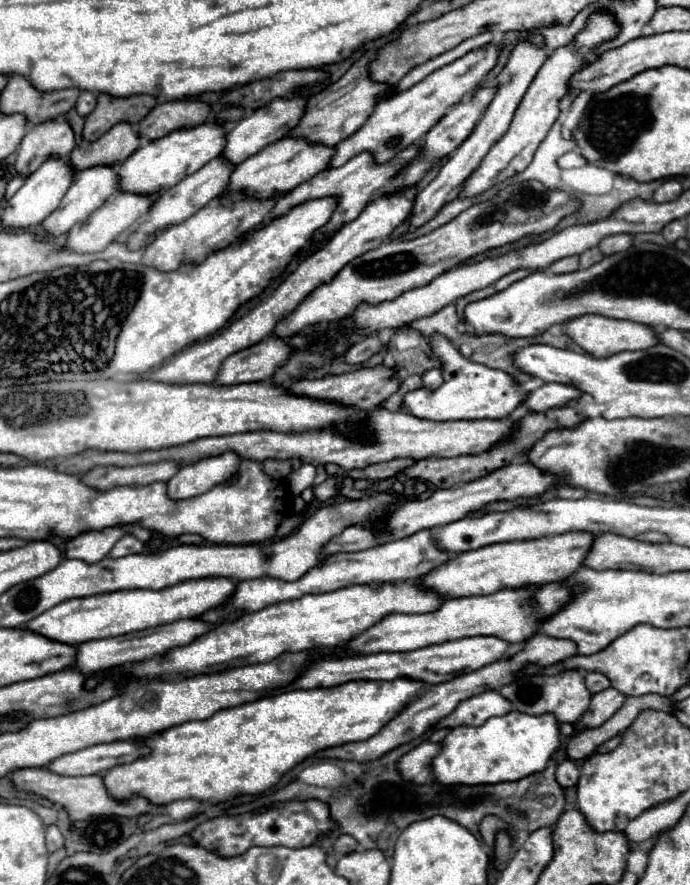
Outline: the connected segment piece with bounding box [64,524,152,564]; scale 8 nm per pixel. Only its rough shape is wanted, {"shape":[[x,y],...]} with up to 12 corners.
{"shape":[[138,524],[88,530],[66,542],[66,558],[96,564],[132,534],[142,542],[150,530]]}

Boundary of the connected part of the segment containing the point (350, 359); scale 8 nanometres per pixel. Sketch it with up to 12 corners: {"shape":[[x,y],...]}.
{"shape":[[366,336],[350,346],[344,360],[362,364],[382,350],[378,336]]}

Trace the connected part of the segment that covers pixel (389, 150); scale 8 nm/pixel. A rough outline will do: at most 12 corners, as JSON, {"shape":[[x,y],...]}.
{"shape":[[500,44],[468,52],[378,102],[328,168],[386,164],[480,86]]}

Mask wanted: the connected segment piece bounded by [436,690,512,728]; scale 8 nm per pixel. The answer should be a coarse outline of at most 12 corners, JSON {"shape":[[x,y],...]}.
{"shape":[[488,690],[458,704],[436,728],[480,726],[512,702]]}

